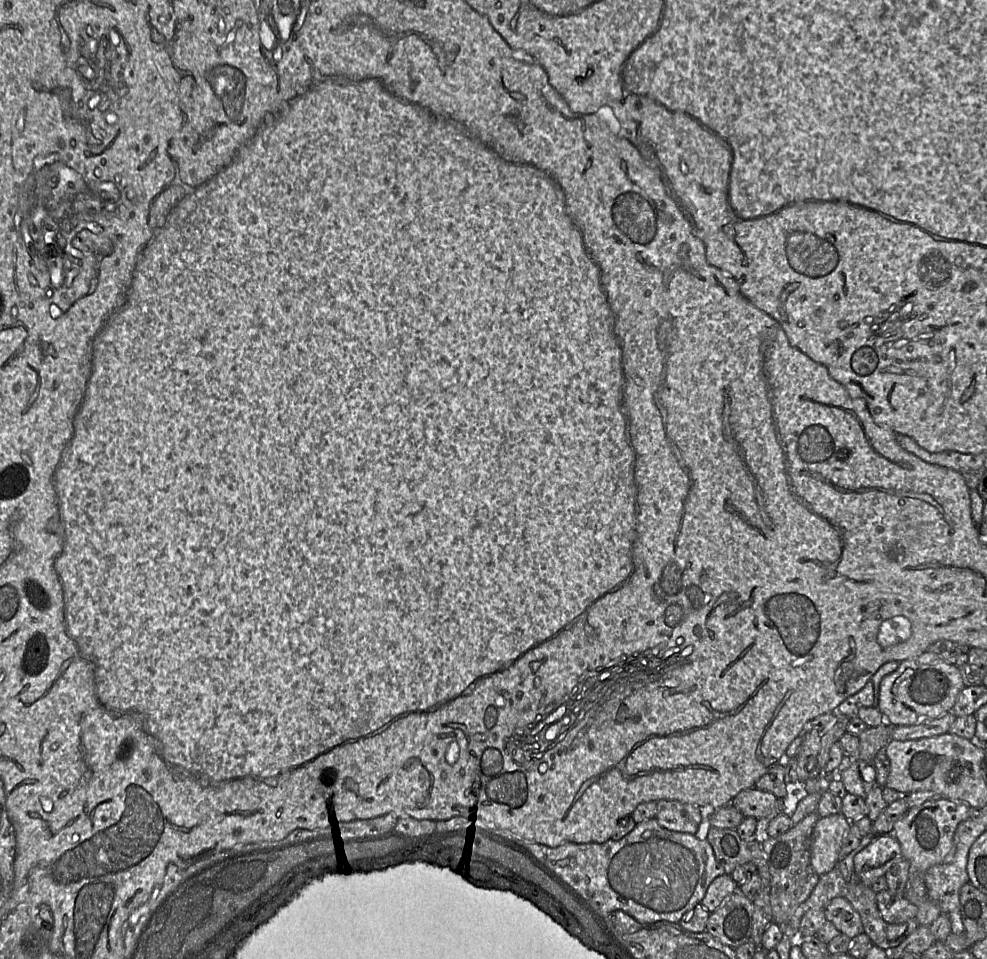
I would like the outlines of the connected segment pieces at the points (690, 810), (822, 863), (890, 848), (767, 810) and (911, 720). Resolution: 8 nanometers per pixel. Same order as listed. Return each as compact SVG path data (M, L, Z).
M677 800L657 801L655 816L662 827L689 834L701 834L702 815L700 807Z
M842 813L819 817L811 837L811 864L815 872L824 875L840 861L843 840L852 822Z
M892 834L875 836L854 857L854 872L866 886L884 876L889 868L903 858L900 843Z
M756 787L738 793L730 803L745 817L755 819L772 819L781 809L781 800L773 793L759 790Z
M924 652L901 661L893 673L881 680L878 709L884 714L884 721L892 726L918 724L952 712L957 696L964 687L958 666L947 663L934 653Z

